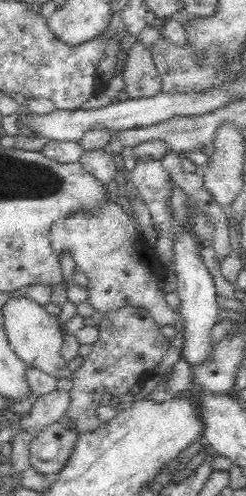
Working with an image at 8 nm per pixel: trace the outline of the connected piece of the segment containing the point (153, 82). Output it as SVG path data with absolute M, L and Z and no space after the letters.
M137 40L126 54L121 74L130 99L152 98L160 93L160 76L150 49Z

